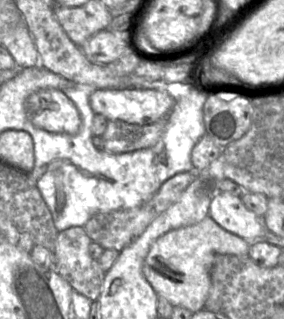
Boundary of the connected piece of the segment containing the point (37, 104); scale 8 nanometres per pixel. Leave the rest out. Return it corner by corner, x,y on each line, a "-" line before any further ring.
39,89
24,102
28,120
36,127
50,132
75,135
81,127
80,113
66,94
58,89

